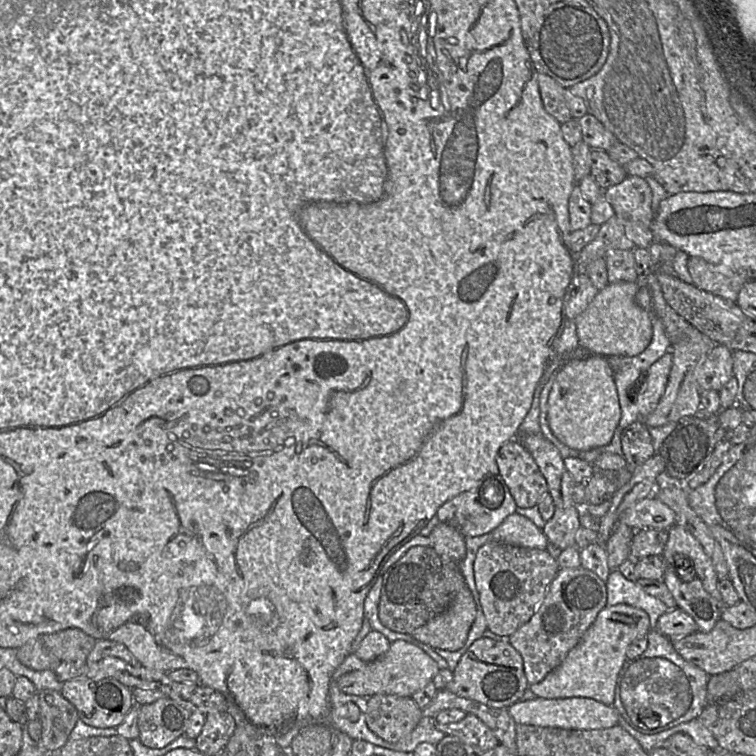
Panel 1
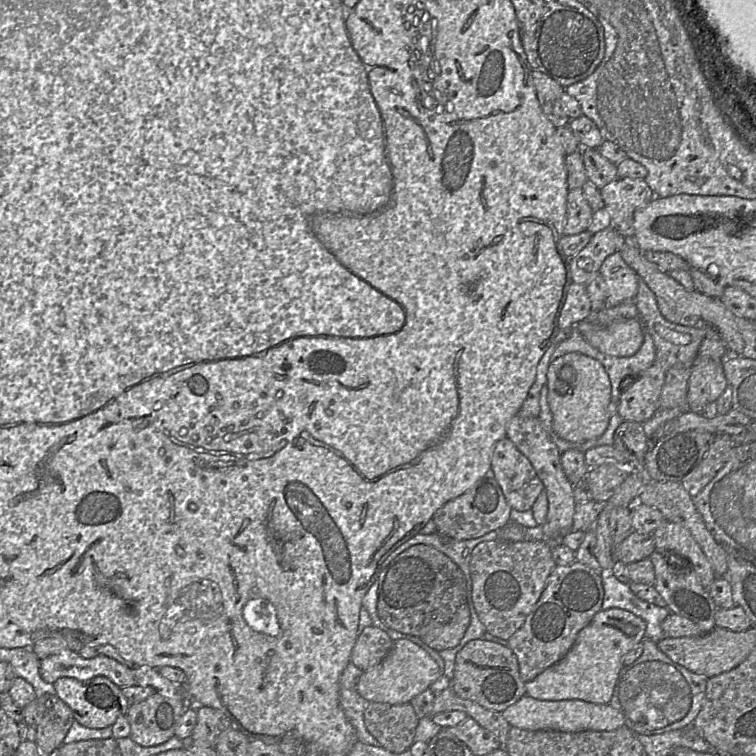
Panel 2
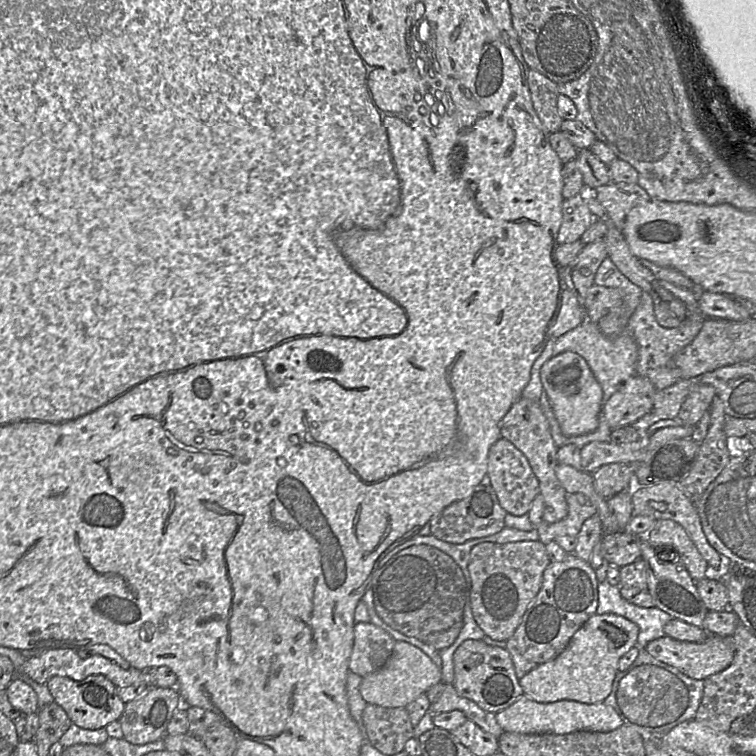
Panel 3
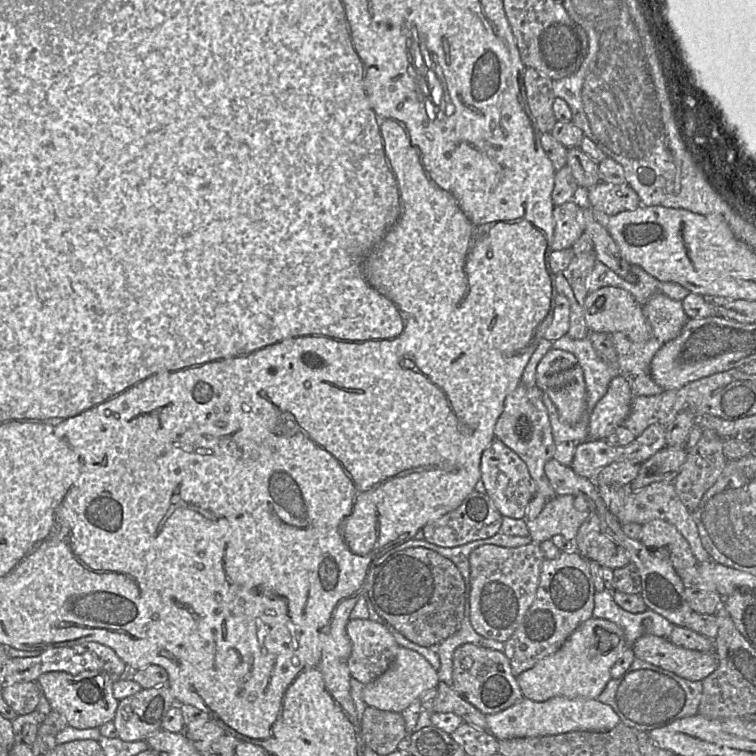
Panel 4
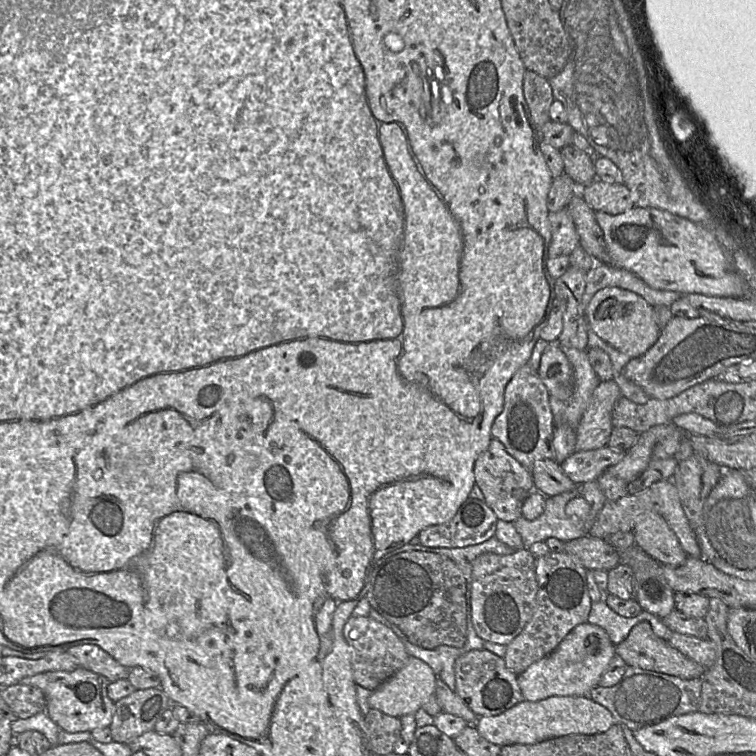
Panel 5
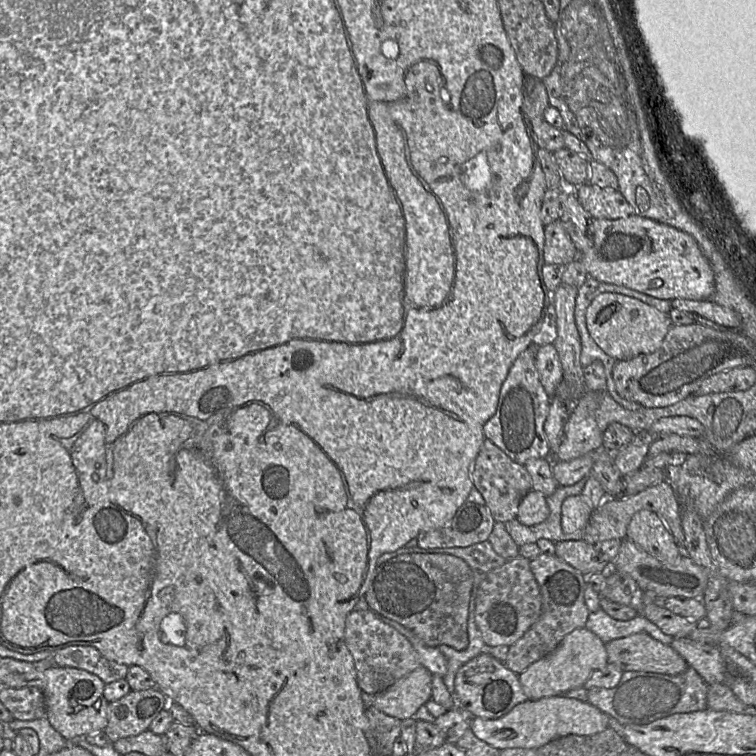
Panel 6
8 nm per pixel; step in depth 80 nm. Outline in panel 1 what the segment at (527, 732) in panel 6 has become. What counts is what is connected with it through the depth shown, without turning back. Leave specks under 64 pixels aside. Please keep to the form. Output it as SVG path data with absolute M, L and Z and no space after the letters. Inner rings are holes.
M585 697L544 699L518 701L508 707L508 712L516 724L540 727L561 728L566 730L597 730L607 729L619 725L619 712L614 706L607 706L602 702Z

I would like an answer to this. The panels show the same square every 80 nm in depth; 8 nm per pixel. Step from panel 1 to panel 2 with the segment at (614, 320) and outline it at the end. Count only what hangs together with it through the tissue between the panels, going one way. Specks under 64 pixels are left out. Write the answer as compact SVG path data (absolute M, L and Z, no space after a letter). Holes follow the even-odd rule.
M585 319L576 329L593 347L616 357L629 357L637 353L644 340L644 326L640 319L621 319L601 325L595 319Z

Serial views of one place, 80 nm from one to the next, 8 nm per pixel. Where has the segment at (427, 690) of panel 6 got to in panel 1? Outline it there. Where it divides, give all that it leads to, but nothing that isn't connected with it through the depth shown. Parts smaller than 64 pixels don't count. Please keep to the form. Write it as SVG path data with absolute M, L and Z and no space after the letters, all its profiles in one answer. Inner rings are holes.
M396 640L390 644L383 655L367 663L366 667L340 676L337 686L346 694L365 698L376 694L411 697L416 691L433 681L439 670L437 663L421 648L404 640Z

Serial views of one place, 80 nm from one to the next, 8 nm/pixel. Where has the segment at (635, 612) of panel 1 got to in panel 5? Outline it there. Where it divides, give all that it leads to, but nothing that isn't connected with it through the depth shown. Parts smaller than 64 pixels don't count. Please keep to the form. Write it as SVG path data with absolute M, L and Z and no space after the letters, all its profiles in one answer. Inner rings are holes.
M584 622L574 627L550 654L531 664L517 676L525 700L540 701L551 696L589 697L616 656L615 645L600 626Z

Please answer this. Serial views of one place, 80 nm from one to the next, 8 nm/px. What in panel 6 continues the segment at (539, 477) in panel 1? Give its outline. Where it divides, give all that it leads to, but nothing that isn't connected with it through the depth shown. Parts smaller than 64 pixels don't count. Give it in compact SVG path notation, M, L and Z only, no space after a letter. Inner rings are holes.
M485 438L472 467L472 482L485 500L495 522L506 523L516 519L523 497L532 490L532 479L526 468L513 461L491 440Z

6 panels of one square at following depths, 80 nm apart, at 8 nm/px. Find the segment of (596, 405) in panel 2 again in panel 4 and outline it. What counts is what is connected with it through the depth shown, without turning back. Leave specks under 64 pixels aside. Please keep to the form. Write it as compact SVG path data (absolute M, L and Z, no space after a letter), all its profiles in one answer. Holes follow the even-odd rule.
M549 350L537 367L537 387L555 404L563 421L574 425L580 421L586 411L586 385L583 370L577 358L570 352Z

